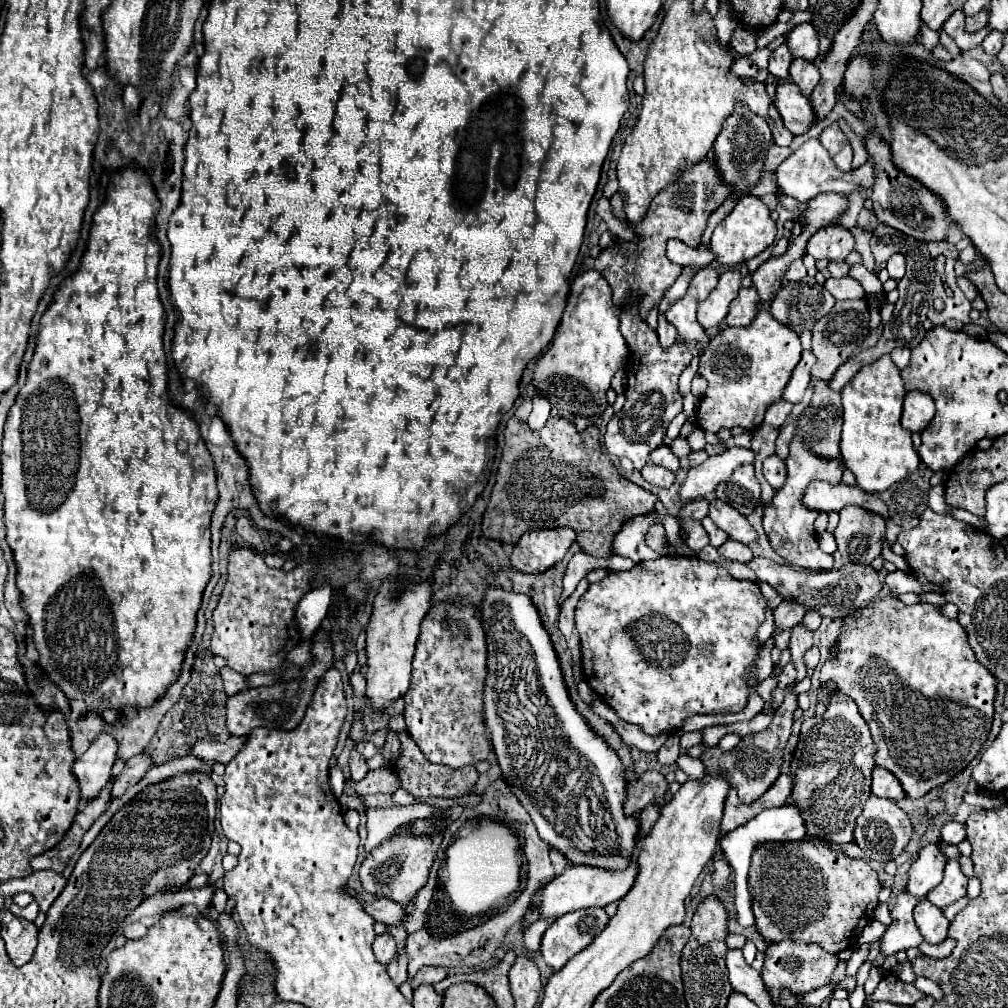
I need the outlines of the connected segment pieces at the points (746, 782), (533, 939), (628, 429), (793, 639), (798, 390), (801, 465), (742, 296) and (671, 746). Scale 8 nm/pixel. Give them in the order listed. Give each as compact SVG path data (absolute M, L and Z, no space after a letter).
M790 687L786 689L786 697L784 703L778 707L778 711L772 717L772 723L768 725L768 729L760 731L760 733L750 733L746 737L742 737L742 741L732 749L732 751L722 751L720 747L714 749L706 749L706 753L702 755L702 761L706 765L706 773L708 775L722 775L732 789L738 791L738 799L742 803L754 803L758 797L762 797L778 779L780 775L780 767L782 767L782 755L784 755L784 747L788 743L790 737L790 729L792 729L792 713L798 705L796 701L796 693L790 691Z
M550 917L550 919L538 919L536 923L532 923L532 925L524 931L524 947L526 947L526 951L536 953L536 951L540 949L542 935L544 935L544 931L546 931L554 921L556 921L554 917Z
M630 291L626 307L622 309L620 331L630 349L626 365L628 377L628 387L624 393L626 403L622 411L610 419L604 435L606 449L616 457L628 457L634 463L636 471L640 471L646 465L648 455L662 445L670 421L678 413L682 413L682 395L678 391L678 377L690 365L692 359L692 353L682 339L678 339L670 349L664 349L660 345L656 331L638 315L640 299L642 299L640 293Z
M798 623L790 631L790 653L792 653L792 663L798 669L796 681L802 681L806 677L806 665L802 663L804 653L812 647L812 631L804 627L804 623Z
M802 351L802 359L800 363L796 365L786 389L784 389L784 395L782 399L786 399L788 403L800 403L808 385L810 385L810 369L812 365L816 363L816 357L812 351Z
M794 435L792 443L790 443L790 453L786 459L786 469L788 469L788 479L782 485L782 489L778 489L772 497L770 503L764 505L764 531L770 539L772 549L786 559L790 565L794 567L804 567L804 569L832 569L832 555L826 555L824 551L820 551L818 543L816 543L816 533L814 533L814 521L818 517L818 511L808 509L802 501L802 495L806 491L806 487L812 481L828 481L830 485L838 485L842 481L842 473L844 473L844 463L842 459L822 459L820 455L816 455L810 447L804 445L804 439L800 435Z
M740 287L738 297L730 303L730 313L726 317L726 325L732 327L746 327L758 313L758 291L756 287Z
M672 733L672 735L666 739L666 743L660 747L660 751L658 751L656 755L658 755L658 761L660 761L662 765L670 765L670 763L674 763L674 761L678 759L678 755L680 755L678 735Z

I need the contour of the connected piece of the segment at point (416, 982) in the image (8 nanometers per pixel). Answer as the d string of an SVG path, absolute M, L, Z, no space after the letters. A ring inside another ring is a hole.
M422 967L422 969L412 977L412 989L420 987L420 985L424 985L424 983L434 985L434 983L442 981L446 975L448 975L448 969L446 969L446 967Z

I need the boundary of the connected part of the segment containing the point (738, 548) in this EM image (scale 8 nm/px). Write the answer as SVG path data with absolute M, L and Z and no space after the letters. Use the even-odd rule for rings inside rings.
M728 539L722 547L718 547L718 551L720 551L722 557L732 559L732 561L740 561L740 563L746 563L752 557L750 547L744 545L744 543L738 543L734 539Z

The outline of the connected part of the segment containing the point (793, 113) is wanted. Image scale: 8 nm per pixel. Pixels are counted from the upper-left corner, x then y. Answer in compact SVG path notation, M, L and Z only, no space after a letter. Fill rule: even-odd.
M786 81L776 85L774 105L784 121L784 127L792 135L802 135L814 125L814 111L810 111L810 99L806 99L794 83Z

